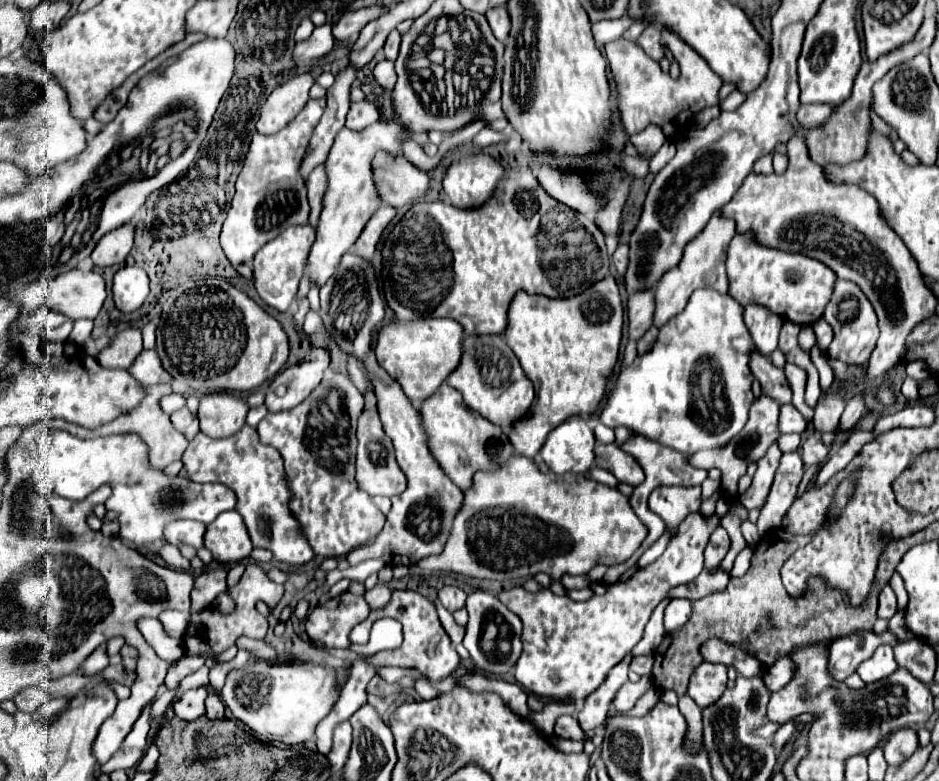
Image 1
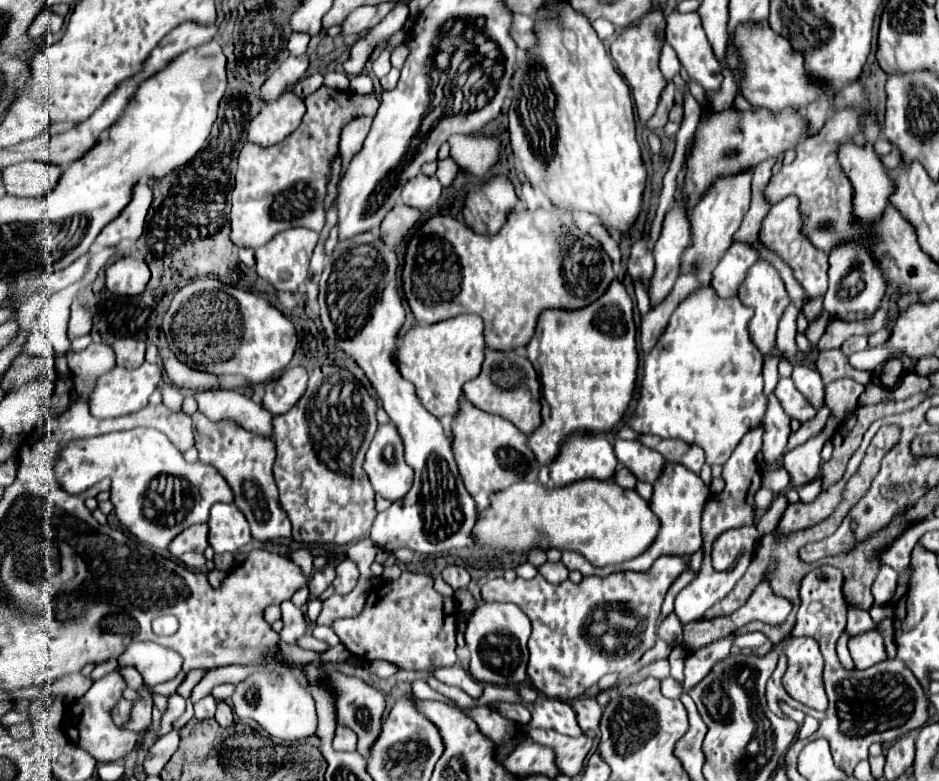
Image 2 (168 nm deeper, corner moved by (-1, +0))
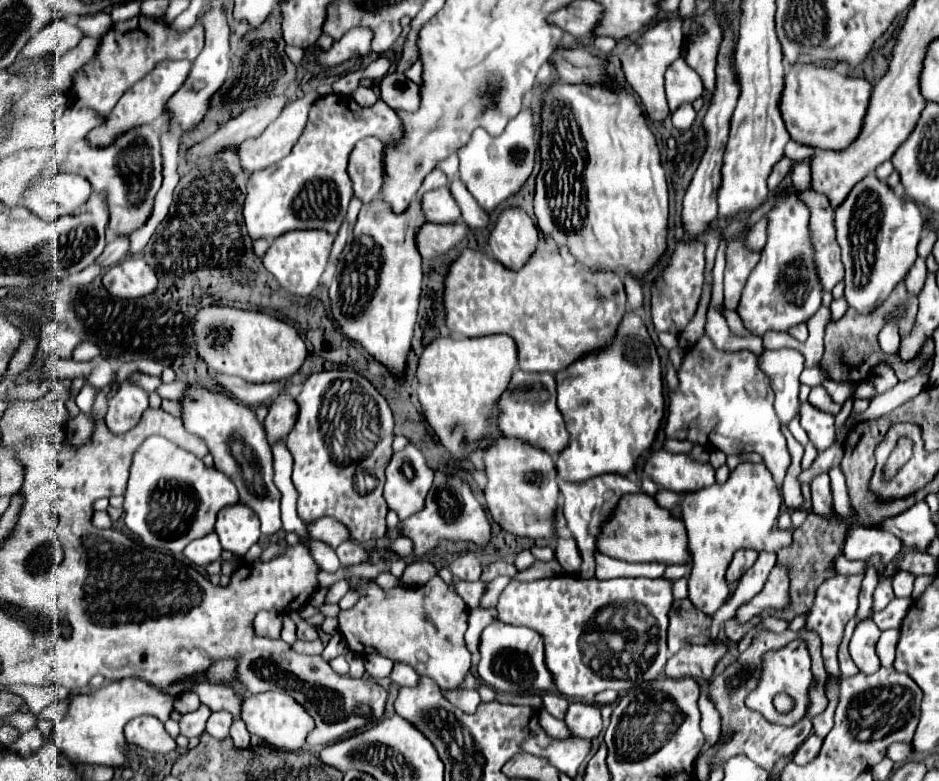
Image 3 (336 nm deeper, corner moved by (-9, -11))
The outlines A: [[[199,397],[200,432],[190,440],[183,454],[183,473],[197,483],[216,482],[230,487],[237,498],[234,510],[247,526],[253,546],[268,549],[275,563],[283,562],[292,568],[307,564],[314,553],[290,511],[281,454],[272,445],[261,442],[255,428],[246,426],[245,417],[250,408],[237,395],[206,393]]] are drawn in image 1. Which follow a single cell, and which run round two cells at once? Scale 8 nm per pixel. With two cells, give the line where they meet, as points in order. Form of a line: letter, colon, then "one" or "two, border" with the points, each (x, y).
A: two, border (245, 426), (241, 427), (234, 434), (224, 437), (211, 437), (204, 431), (200, 432)

